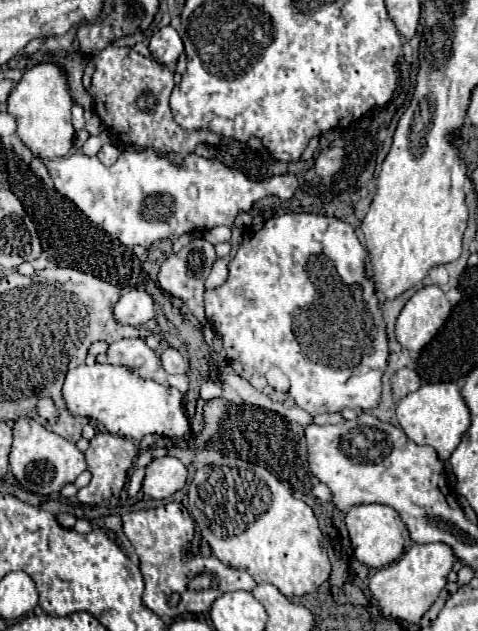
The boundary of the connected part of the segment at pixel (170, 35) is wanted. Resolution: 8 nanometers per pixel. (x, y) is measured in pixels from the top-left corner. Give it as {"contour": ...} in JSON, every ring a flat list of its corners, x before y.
{"contour":[[167,25,167,27,161,27,149,41,149,49,151,49,151,55,155,61,159,63,175,63,179,59,179,55,183,53,183,41,179,37,179,33]]}

